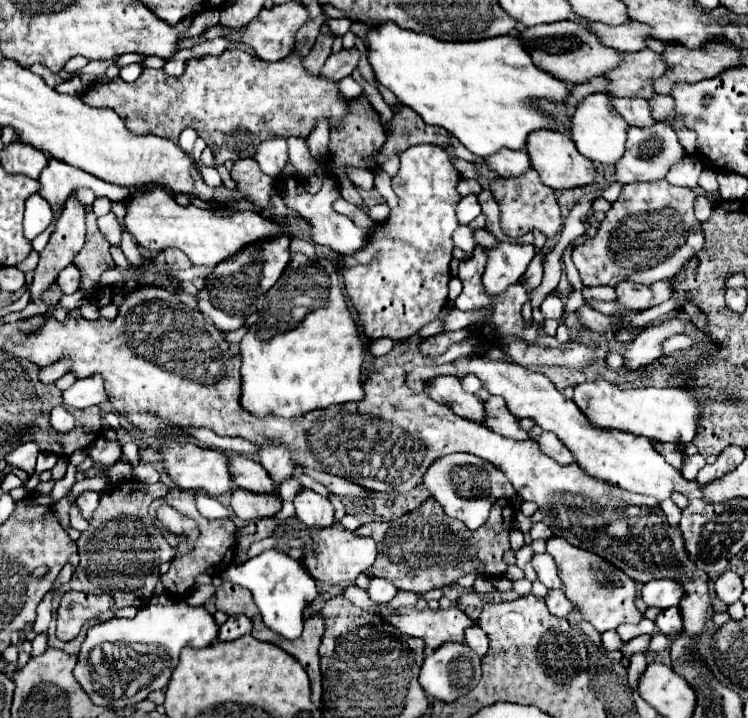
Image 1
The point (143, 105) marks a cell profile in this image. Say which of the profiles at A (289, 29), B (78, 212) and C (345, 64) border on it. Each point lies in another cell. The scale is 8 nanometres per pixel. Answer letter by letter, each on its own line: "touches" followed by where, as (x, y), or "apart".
A: touches (271, 61)
B: apart
C: touches (327, 78)

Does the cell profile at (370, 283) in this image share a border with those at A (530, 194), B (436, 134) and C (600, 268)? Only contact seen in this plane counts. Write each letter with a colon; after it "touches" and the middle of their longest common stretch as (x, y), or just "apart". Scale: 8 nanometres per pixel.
A: apart
B: touches (419, 144)
C: apart

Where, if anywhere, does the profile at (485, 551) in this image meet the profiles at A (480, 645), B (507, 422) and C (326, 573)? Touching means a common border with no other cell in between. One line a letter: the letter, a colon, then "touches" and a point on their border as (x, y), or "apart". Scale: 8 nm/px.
A: apart
B: apart
C: touches (375, 543)

